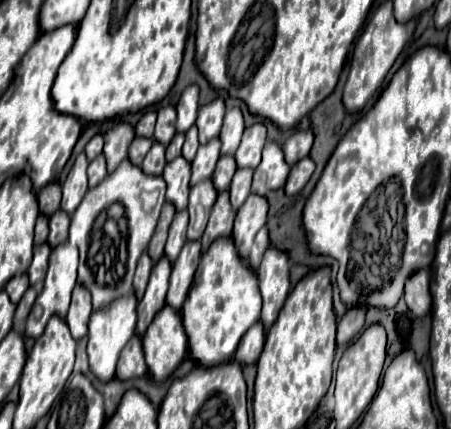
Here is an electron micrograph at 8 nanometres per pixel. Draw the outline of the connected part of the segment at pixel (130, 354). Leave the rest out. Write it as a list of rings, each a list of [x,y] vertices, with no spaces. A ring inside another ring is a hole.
[[[133,336],[121,352],[121,358],[117,364],[117,378],[119,380],[131,380],[131,378],[141,378],[145,374],[147,374],[147,364],[143,358],[141,338]]]

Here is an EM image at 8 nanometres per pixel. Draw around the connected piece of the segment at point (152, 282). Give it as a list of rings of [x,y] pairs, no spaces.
[[[163,256],[163,260],[159,260],[159,264],[153,266],[145,296],[137,306],[137,334],[139,336],[145,334],[145,330],[153,322],[155,314],[165,306],[165,294],[167,294],[167,288],[169,288],[169,276],[171,276],[171,264]]]

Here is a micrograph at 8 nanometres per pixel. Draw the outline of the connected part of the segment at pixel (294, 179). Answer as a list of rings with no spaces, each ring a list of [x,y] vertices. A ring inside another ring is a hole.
[[[311,158],[299,160],[299,164],[295,164],[295,166],[291,168],[291,174],[289,174],[287,184],[285,184],[285,194],[287,194],[287,196],[299,194],[299,192],[303,190],[303,186],[309,182],[313,170],[315,170],[315,164],[313,164]]]

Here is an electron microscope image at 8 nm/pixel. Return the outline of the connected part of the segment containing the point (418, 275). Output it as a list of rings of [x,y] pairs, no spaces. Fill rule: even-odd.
[[[429,270],[415,272],[405,284],[405,302],[413,318],[423,318],[431,314],[431,294],[429,294]]]

